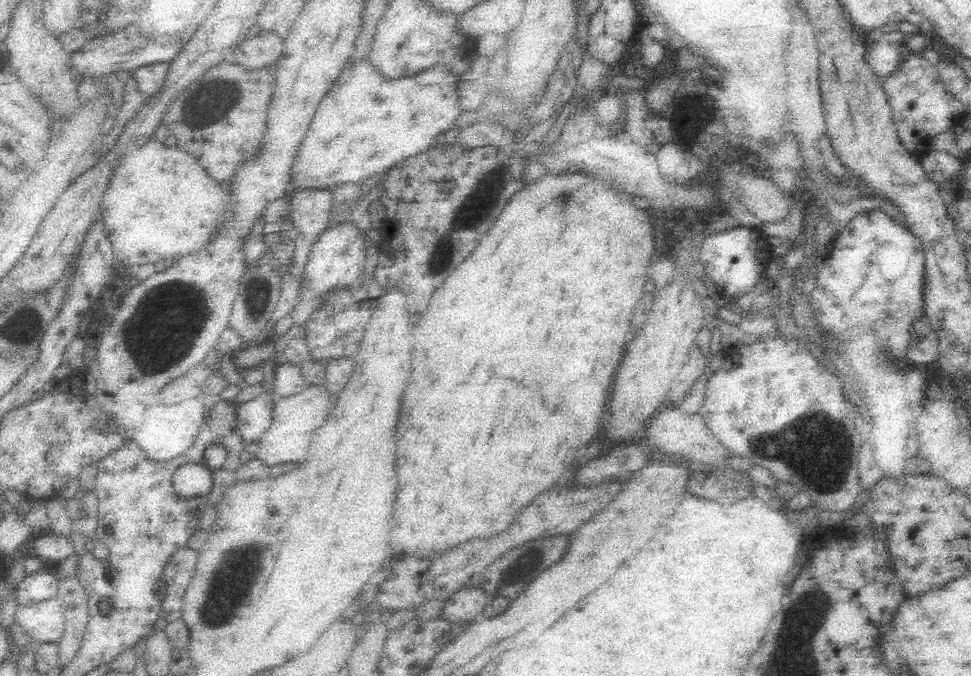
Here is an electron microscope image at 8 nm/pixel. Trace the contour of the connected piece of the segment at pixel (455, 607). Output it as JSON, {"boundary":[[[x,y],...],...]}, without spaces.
{"boundary":[[[462,585],[446,598],[442,615],[460,627],[477,618],[492,597],[482,585]]]}

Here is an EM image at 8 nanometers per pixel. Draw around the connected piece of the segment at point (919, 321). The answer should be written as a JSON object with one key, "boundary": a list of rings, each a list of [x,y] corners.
{"boundary":[[[922,316],[915,318],[909,328],[909,339],[905,346],[905,357],[912,363],[934,363],[937,355],[936,333],[926,324]]]}

